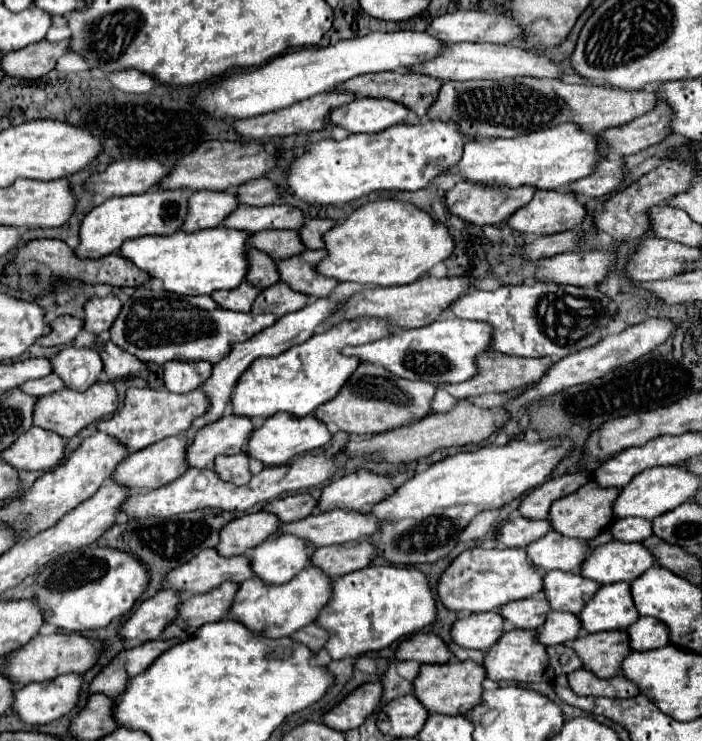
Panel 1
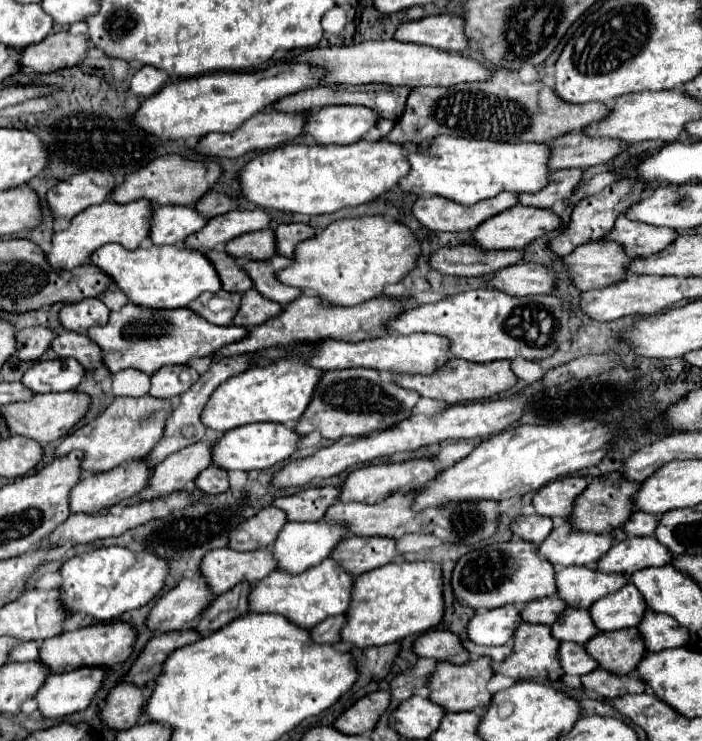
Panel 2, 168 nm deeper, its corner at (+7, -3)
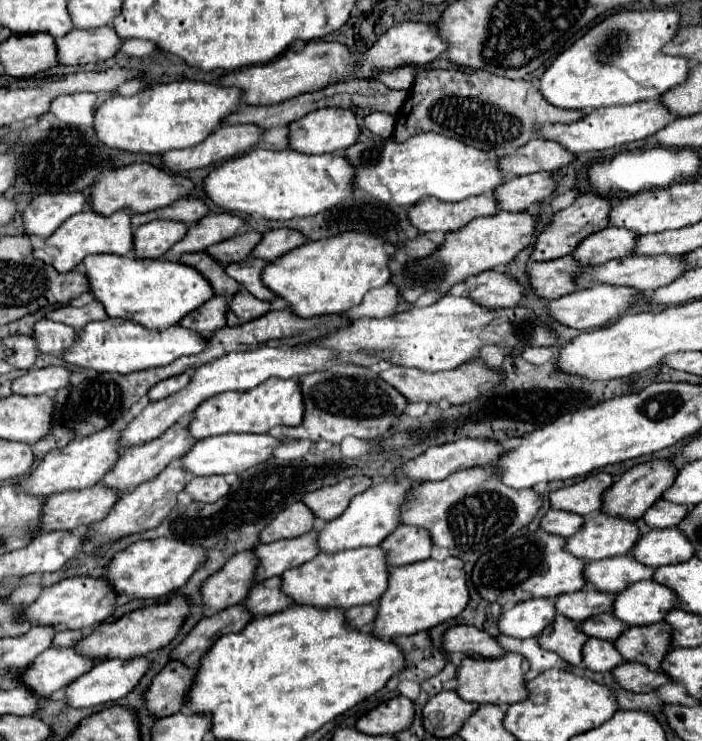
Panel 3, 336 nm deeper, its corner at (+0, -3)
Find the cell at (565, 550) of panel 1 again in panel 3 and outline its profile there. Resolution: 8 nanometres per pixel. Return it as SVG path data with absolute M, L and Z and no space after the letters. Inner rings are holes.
M603 511L587 515L585 525L567 539L567 551L585 561L627 555L639 541L635 521L607 515Z

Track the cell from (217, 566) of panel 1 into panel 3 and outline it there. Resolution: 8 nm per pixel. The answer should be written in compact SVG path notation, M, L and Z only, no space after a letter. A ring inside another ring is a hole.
M313 529L311 533L305 533L303 537L283 539L283 541L267 543L267 545L259 543L255 547L257 557L261 561L257 581L269 579L275 575L283 575L283 571L299 567L299 565L307 563L309 559L313 559L319 553L317 531L319 529Z

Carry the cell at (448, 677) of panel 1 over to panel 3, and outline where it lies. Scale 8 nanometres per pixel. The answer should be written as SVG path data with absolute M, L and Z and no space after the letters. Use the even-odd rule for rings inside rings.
M507 653L499 659L463 659L457 679L459 687L457 693L461 699L471 703L493 703L493 705L513 705L527 697L525 689L525 671L523 671L523 657L519 653Z

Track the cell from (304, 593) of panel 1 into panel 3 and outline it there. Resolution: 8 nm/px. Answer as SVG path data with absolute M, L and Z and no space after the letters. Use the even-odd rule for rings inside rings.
M381 547L319 553L315 559L283 573L283 593L287 593L299 605L313 605L321 609L339 607L347 611L353 605L379 601L383 591L387 591L387 577L387 551Z

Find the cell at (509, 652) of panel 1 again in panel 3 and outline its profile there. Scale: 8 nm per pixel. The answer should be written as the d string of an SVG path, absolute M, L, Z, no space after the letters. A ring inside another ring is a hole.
M557 615L553 625L545 627L539 635L539 645L543 649L559 653L571 665L579 665L583 661L583 645L587 639L589 635L579 631L577 623L563 615Z

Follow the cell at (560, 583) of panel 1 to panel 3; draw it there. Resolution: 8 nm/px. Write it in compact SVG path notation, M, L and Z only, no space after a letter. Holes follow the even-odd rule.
M631 555L609 557L603 561L591 561L585 569L587 585L593 585L605 593L621 593L627 585L641 579L651 579L655 573L653 567L637 563Z

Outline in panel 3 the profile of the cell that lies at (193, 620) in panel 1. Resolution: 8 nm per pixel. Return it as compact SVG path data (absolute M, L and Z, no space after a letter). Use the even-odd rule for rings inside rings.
M271 577L271 579L265 579L263 583L253 585L245 601L245 607L255 617L267 615L267 613L279 613L291 605L295 605L293 599L281 591L281 577Z

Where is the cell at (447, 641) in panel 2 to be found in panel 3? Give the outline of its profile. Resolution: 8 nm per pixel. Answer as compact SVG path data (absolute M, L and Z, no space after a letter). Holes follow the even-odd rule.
M457 625L451 627L443 637L445 651L449 653L467 653L469 657L485 657L495 659L505 655L507 651L497 643L495 637L491 637L487 631L469 627L469 625Z

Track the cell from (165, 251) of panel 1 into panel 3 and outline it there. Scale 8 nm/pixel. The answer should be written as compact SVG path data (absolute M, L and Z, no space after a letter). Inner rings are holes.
M89 255L83 259L85 265L85 277L89 281L89 291L93 293L95 301L99 301L105 307L105 313L109 317L121 317L131 319L139 323L141 327L147 327L149 331L163 331L175 323L179 323L189 311L203 305L207 299L213 297L211 285L205 281L205 277L195 271L193 267L165 261L165 259L135 259L135 257L121 257L121 255Z

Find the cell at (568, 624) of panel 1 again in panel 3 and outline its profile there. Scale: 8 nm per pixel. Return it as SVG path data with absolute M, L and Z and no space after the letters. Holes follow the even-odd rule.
M601 613L601 615L593 615L591 619L583 621L581 629L589 637L615 641L627 629L627 625L619 623L619 619L615 619L615 615L611 615L611 613Z

